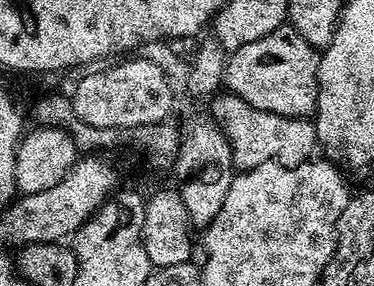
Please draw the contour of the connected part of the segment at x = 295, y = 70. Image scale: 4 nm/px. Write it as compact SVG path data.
M283 31L275 32L231 52L224 68L223 87L258 110L304 118L315 109L320 93L321 53L299 35L284 35Z

